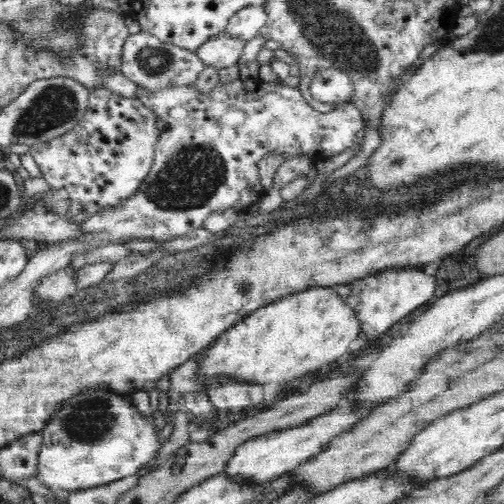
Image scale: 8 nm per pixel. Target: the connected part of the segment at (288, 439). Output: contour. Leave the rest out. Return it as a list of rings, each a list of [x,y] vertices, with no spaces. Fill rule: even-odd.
[[[342,402],[331,411],[312,418],[305,424],[252,438],[236,448],[234,456],[230,458],[229,462],[226,462],[223,474],[236,484],[265,485],[280,478],[286,472],[294,470],[302,462],[306,462],[311,455],[318,454],[322,450],[322,446],[326,446],[335,435],[350,430],[355,422],[365,417],[370,411],[371,409],[362,409],[358,412],[352,412],[349,405]]]

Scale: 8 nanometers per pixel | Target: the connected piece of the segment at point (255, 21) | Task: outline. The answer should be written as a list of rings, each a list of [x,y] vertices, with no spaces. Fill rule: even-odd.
[[[248,6],[230,18],[225,32],[228,37],[247,43],[259,36],[265,24],[266,13],[263,6]]]

